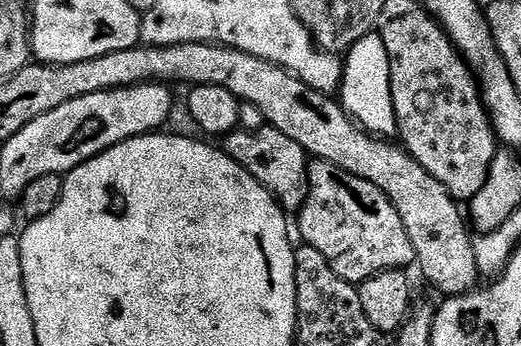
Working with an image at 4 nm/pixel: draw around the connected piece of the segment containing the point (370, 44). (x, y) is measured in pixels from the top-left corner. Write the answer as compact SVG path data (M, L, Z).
M378 32L361 36L346 51L343 58L343 85L341 105L368 134L391 136L397 131L397 116L393 108L391 81L389 80L389 52L385 52L385 40Z

